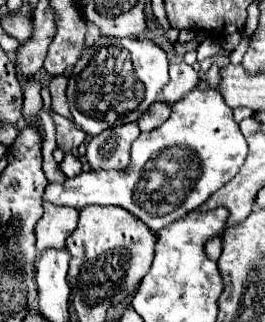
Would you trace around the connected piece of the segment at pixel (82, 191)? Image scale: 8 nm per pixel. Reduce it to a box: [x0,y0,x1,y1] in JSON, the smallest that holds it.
[42,89,248,231]

